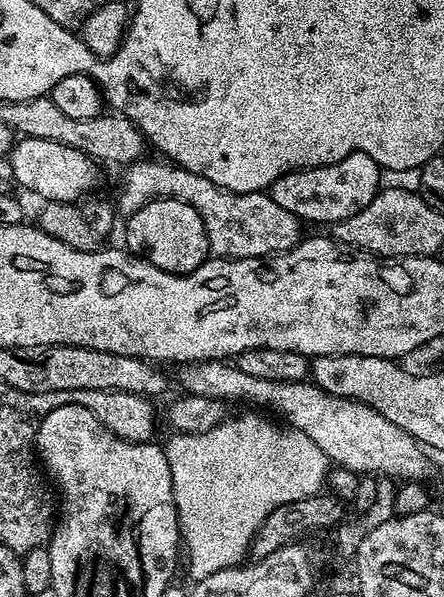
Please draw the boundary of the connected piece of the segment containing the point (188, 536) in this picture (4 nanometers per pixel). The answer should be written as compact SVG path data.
M249 412L253 413L230 416L220 425L202 433L174 432L173 438L163 445L167 463L171 467L171 487L178 513L180 544L184 556L189 556L189 573L193 581L202 581L207 579L207 575L215 575L215 571L242 564L259 527L267 515L271 515L271 511L299 499L318 496L327 485L331 462L323 455L323 451L319 451L314 441L307 439L305 432L292 427L280 429L267 418L260 417L257 414L260 412Z

